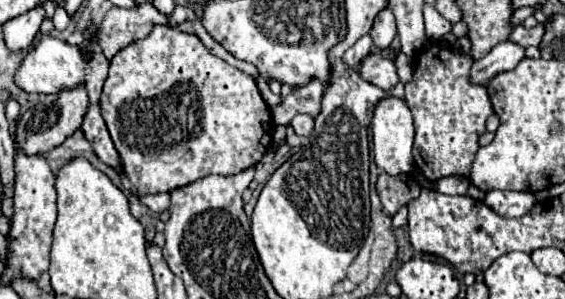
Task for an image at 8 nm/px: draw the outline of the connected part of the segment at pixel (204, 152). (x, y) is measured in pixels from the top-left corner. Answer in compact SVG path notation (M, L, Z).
M156 26L144 40L136 40L132 44L128 44L126 48L122 48L112 60L110 60L110 74L104 82L102 88L102 96L100 96L100 110L104 116L104 122L110 130L112 142L116 146L116 152L120 154L120 162L122 162L122 170L128 176L128 180L134 184L134 188L138 190L138 194L160 194L160 192L172 192L180 186L186 186L190 182L196 182L198 178L204 178L208 174L238 174L250 166L256 166L256 162L262 158L262 154L270 148L272 142L272 134L274 134L274 122L270 116L270 108L268 104L262 100L260 90L256 86L256 82L252 80L252 76L244 74L242 70L226 64L224 60L216 58L214 54L210 54L206 50L206 46L194 36L194 34L184 34L176 28L170 26Z

